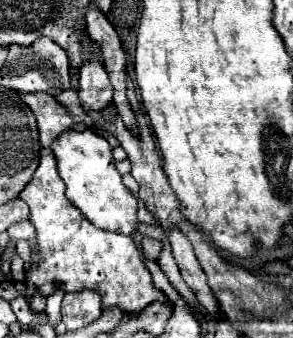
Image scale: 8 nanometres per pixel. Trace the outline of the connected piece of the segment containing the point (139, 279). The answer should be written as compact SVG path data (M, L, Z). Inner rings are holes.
M24 94L18 96L28 104L38 122L40 132L40 166L34 172L30 184L20 192L20 198L30 208L30 222L36 228L36 246L40 254L40 262L36 266L30 264L30 244L18 242L16 250L26 262L26 284L28 288L40 288L44 296L50 296L56 286L64 292L78 290L96 290L102 296L102 306L120 306L124 312L138 312L146 304L156 300L166 302L162 290L158 290L152 282L148 268L144 266L144 254L132 240L132 236L122 236L116 232L96 228L78 208L66 198L64 182L56 168L56 158L50 150L56 136L74 130L74 118L64 104L60 104L52 94Z

